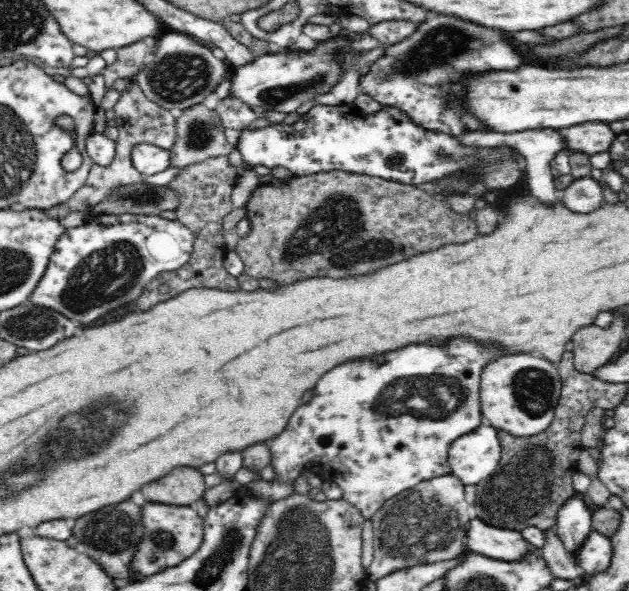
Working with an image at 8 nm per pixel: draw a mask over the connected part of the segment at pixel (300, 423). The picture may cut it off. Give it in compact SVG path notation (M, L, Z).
M456 339L446 343L446 347L436 347L436 345L408 345L404 349L398 349L394 353L386 353L384 357L374 357L374 359L364 359L364 361L350 361L344 365L338 365L336 369L328 371L316 385L314 397L310 403L302 405L296 409L296 413L290 417L288 427L280 433L276 439L268 441L268 450L270 450L270 465L275 472L274 479L287 485L294 485L295 480L302 472L313 472L318 474L321 479L337 483L343 492L343 499L348 501L353 507L360 510L365 519L371 519L372 515L388 499L411 489L421 481L432 479L432 477L442 476L450 473L448 465L448 452L451 448L452 441L462 435L471 433L477 429L483 422L484 418L480 413L480 373L484 365L488 365L492 359L506 355L506 353L496 353L496 351L486 351L480 345L466 341L466 339Z

